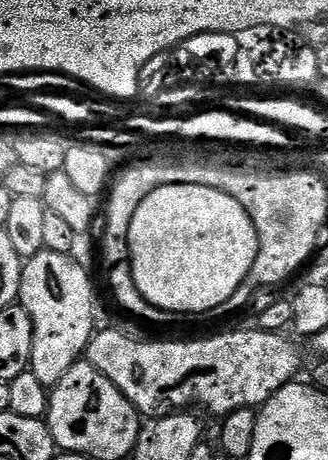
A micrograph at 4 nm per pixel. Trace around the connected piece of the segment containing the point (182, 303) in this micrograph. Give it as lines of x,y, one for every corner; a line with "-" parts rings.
165,183
153,186
150,197
146,197
146,201
142,201
142,205
138,205
138,213
134,213
134,221
130,225
130,237
128,238
132,276
142,293
142,297
146,297
146,301
150,301
150,305
163,311
171,311
180,317
200,315
203,311
212,311
215,307
222,306
227,299
231,300
235,296
236,290
246,282
249,275
253,274
252,266
258,257
259,248
260,238
254,229
248,210
242,205
238,205
238,201
234,201
234,197
230,197
226,192
210,189
201,183

